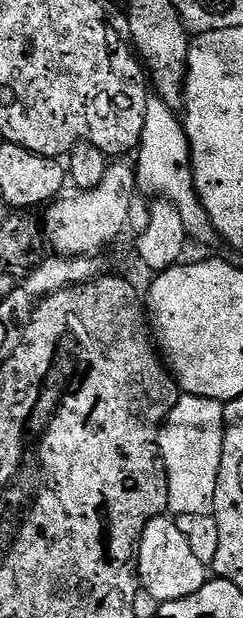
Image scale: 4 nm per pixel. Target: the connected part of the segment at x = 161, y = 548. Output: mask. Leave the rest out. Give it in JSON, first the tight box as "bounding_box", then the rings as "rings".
{"bounding_box":[138,519,208,602],"rings":[[[173,519],[150,520],[138,544],[138,578],[141,587],[159,602],[196,594],[208,579],[208,565],[196,558]]]}

